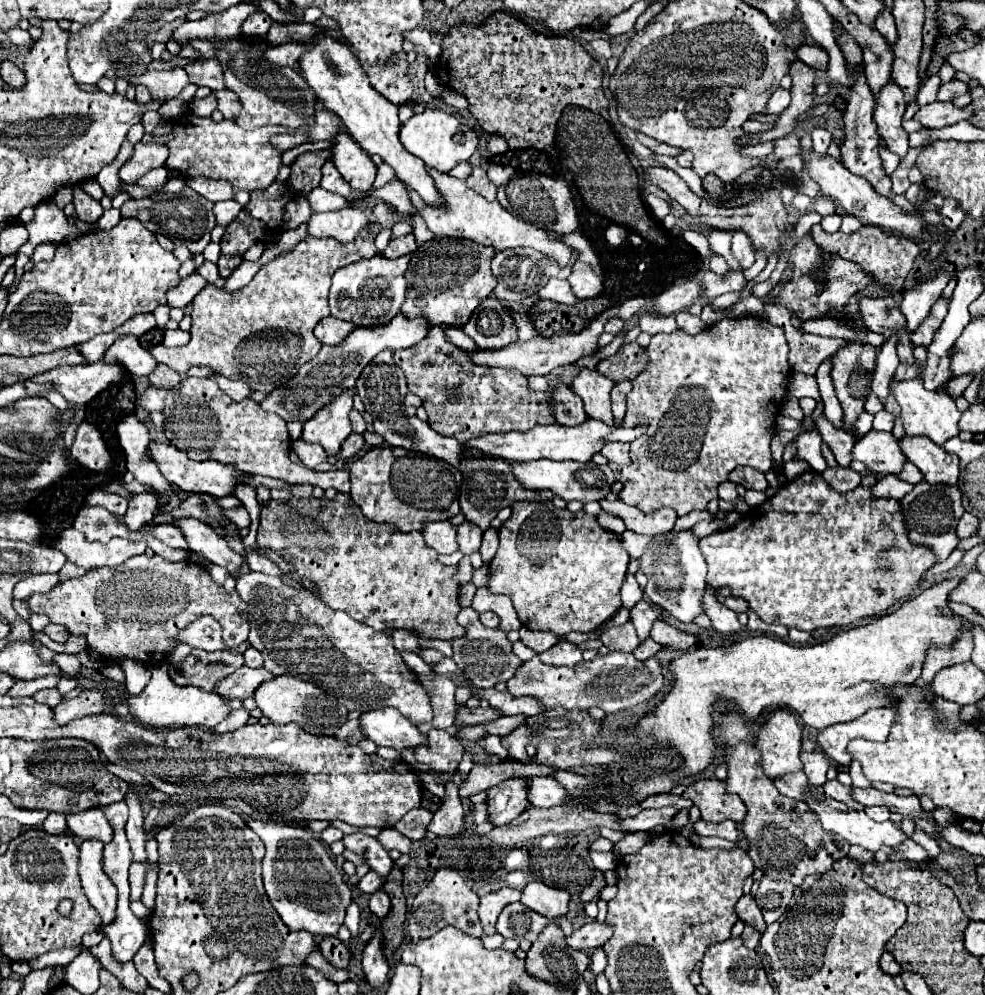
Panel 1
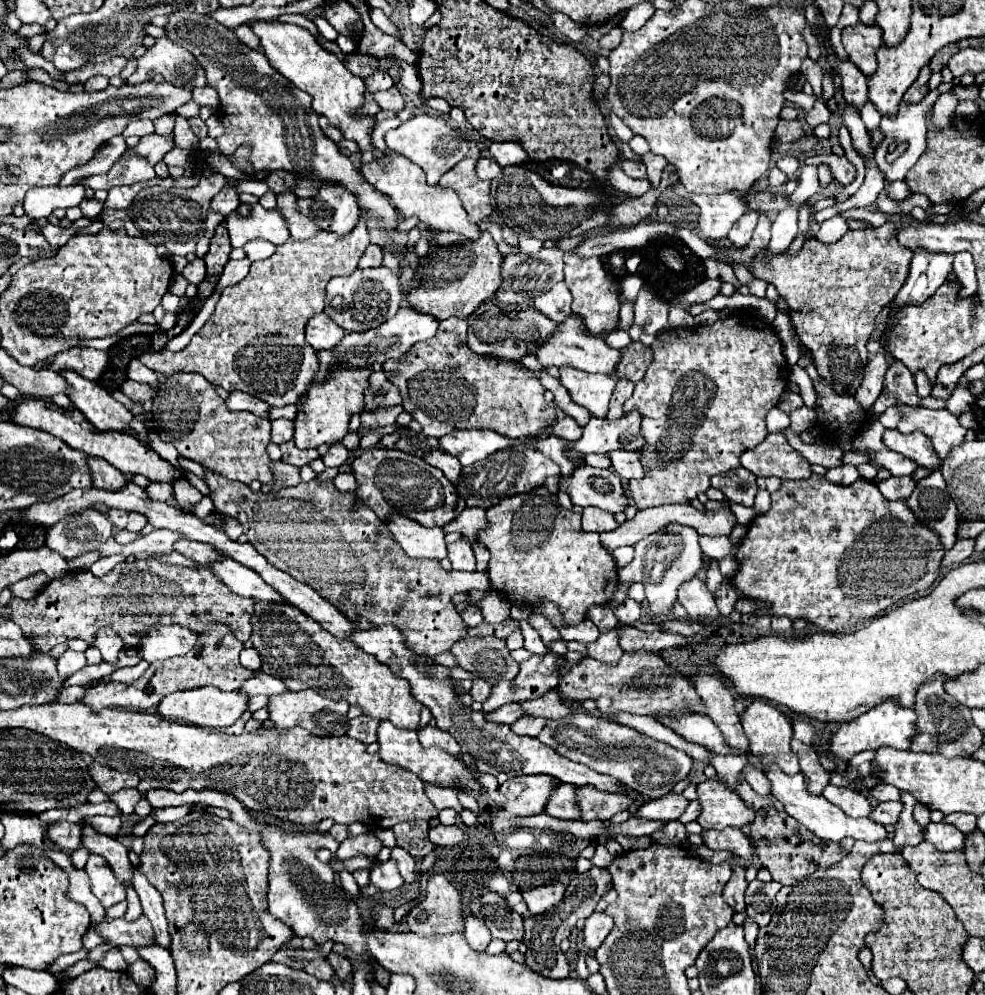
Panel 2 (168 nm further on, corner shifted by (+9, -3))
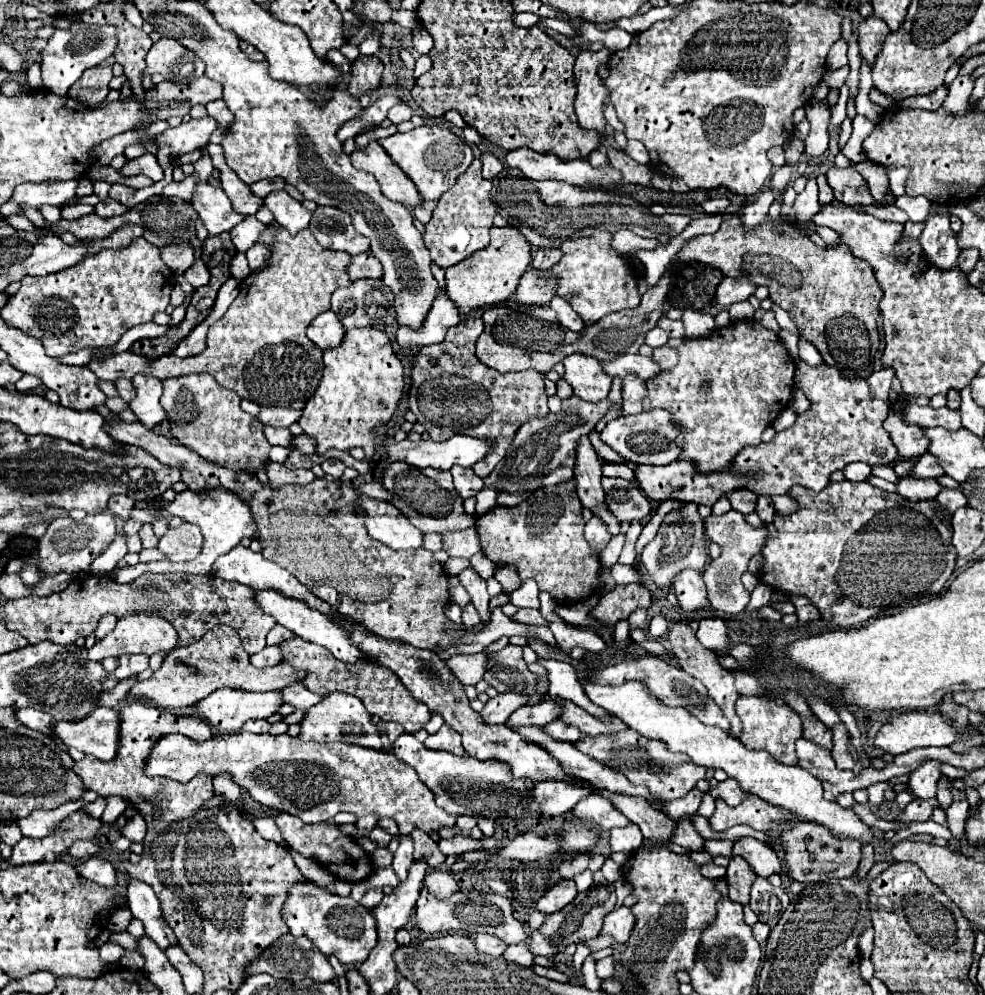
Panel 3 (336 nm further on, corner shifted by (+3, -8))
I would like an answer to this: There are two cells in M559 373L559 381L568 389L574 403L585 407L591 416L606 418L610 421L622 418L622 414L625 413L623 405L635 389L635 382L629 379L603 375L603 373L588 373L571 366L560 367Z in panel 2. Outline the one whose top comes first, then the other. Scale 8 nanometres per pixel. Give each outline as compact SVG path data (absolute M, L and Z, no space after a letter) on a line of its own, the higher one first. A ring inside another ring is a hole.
M571 366L560 367L559 373L559 381L568 389L574 403L585 407L593 417L606 417L617 376L588 373Z
M617 378L612 398L609 401L609 411L606 414L606 419L615 421L622 418L622 414L625 413L623 405L632 395L634 389L635 382L626 378Z

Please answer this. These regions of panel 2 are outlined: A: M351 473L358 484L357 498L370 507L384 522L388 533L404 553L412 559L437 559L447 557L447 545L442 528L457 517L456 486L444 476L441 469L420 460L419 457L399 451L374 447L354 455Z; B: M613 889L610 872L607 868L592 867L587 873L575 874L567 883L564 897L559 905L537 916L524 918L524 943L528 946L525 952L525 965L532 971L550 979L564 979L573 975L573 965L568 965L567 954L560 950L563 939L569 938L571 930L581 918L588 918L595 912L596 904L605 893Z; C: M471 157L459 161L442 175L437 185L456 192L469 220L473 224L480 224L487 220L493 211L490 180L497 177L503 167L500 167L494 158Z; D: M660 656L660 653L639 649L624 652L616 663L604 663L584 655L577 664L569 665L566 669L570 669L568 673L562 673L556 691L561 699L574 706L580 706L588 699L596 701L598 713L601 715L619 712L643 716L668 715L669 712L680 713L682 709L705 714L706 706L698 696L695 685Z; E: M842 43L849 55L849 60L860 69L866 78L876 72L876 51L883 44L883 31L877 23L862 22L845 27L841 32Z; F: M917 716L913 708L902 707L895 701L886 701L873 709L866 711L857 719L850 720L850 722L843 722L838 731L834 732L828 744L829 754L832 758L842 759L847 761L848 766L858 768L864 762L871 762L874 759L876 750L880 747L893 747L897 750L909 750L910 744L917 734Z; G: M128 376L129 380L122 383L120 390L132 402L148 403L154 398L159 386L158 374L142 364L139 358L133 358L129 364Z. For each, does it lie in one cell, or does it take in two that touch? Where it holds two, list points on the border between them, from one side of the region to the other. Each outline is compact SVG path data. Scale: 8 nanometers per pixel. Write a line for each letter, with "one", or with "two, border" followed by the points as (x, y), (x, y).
A: two, border (382, 521), (388, 515), (397, 513), (412, 518), (425, 526), (439, 526), (441, 528)
B: one
C: two, border (477, 157), (474, 166), (475, 173), (480, 178), (489, 180)
D: one
E: one
F: two, border (875, 750), (870, 748), (857, 752), (847, 762)
G: two, border (129, 380), (144, 382), (154, 392)

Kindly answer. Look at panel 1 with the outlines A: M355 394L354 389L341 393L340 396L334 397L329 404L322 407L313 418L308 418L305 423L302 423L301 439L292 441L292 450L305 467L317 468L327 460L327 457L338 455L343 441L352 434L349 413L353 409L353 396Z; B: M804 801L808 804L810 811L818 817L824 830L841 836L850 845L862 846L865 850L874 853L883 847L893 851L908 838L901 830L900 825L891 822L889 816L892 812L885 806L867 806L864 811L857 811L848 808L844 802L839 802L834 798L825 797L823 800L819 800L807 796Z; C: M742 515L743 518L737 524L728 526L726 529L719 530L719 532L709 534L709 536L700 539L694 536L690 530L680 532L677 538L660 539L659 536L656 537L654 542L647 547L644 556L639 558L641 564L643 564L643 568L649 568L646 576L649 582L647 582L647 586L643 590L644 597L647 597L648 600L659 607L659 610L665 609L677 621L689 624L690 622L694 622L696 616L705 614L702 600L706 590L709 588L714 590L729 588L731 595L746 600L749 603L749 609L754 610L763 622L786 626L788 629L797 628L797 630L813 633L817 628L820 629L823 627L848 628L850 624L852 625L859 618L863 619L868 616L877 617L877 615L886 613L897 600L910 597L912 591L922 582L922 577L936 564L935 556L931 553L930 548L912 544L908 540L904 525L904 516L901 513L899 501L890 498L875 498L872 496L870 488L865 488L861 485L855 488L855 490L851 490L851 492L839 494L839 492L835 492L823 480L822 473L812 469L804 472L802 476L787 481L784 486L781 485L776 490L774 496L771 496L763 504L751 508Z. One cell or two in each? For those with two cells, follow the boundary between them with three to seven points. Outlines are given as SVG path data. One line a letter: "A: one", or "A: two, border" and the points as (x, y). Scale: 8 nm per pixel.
A: two, border (301, 439), (309, 443), (318, 443), (327, 456)
B: two, border (864, 810), (876, 821), (889, 820)
C: two, border (698, 539), (697, 545), (707, 568), (705, 582), (709, 587)

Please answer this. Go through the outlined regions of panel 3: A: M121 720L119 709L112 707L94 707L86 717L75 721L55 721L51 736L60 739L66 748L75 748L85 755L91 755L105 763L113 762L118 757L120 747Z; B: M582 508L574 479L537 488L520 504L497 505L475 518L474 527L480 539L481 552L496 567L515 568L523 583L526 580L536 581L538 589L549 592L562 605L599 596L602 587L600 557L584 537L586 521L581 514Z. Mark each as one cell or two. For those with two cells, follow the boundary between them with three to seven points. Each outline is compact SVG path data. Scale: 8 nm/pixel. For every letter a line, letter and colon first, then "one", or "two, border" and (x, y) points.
A: one
B: one

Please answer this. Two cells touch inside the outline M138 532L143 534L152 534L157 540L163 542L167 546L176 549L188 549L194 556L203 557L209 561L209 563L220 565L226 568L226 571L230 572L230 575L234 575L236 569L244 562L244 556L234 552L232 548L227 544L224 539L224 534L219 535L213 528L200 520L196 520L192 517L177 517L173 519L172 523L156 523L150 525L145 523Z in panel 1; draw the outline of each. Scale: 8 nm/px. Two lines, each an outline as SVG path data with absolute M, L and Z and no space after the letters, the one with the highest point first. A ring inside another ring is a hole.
M177 517L172 520L172 525L181 530L189 546L188 550L194 556L206 558L209 563L226 568L230 575L234 575L244 562L244 556L232 550L224 539L224 534L219 535L204 522L192 517Z
M145 523L138 532L142 532L143 534L152 534L158 541L160 540L163 544L174 549L189 548L181 530L177 528L177 526L173 526L172 523L156 523L154 525Z

